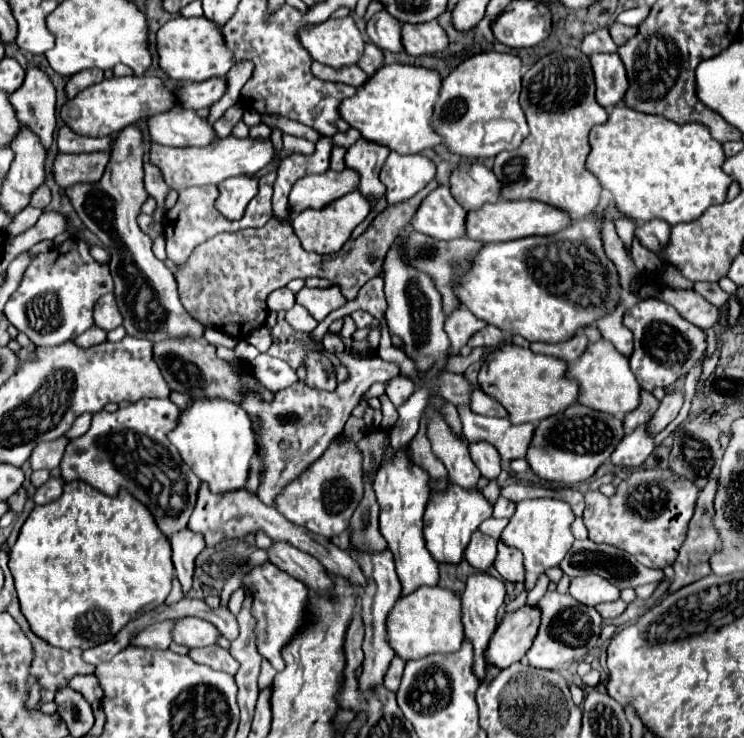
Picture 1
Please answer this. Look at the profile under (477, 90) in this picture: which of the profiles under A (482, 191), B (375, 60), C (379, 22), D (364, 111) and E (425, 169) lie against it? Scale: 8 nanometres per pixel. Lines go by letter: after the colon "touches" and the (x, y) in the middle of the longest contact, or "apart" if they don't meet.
A: touches (473, 161)
B: apart
C: apart
D: touches (432, 112)
E: apart

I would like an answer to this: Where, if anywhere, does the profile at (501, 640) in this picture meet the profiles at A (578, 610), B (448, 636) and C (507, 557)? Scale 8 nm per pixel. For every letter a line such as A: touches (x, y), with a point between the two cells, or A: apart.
A: touches (536, 632)
B: apart
C: apart

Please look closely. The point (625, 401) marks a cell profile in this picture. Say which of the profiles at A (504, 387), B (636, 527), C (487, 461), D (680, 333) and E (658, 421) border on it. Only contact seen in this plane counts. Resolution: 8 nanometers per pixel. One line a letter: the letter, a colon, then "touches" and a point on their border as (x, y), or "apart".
A: touches (576, 381)
B: apart
C: apart
D: touches (634, 374)
E: apart

